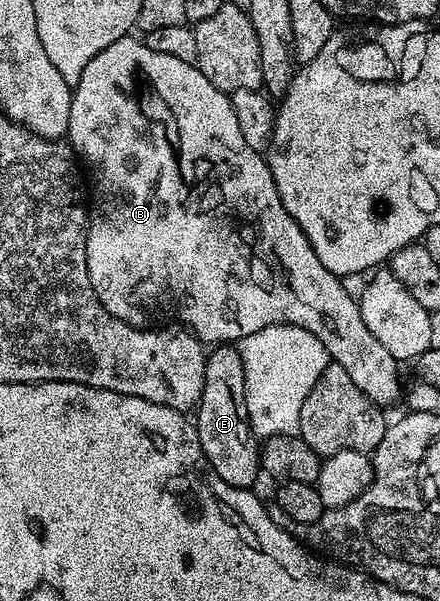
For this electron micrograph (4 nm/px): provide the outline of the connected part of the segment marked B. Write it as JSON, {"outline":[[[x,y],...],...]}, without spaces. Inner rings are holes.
{"outline":[[[127,37],[127,38],[125,38],[125,39],[121,39],[121,40],[120,40],[120,41],[112,41],[112,42],[111,42],[111,43],[110,43],[110,44],[109,44],[109,45],[108,45],[108,49],[100,49],[100,53],[96,53],[96,57],[92,57],[92,61],[88,61],[88,65],[84,65],[84,73],[80,73],[80,81],[79,81],[79,82],[78,82],[78,84],[76,84],[76,86],[75,86],[75,87],[73,87],[73,89],[72,89],[72,113],[71,113],[71,114],[70,114],[70,129],[69,129],[69,132],[68,132],[68,142],[69,142],[69,144],[70,144],[70,146],[71,146],[71,147],[73,147],[73,148],[74,148],[74,150],[75,150],[75,152],[76,152],[76,155],[77,155],[77,158],[78,158],[78,159],[79,159],[79,160],[81,160],[81,162],[82,162],[82,163],[83,163],[83,164],[84,164],[84,167],[85,167],[85,170],[86,170],[86,171],[87,171],[87,172],[88,172],[88,175],[89,175],[89,171],[88,171],[88,170],[90,170],[90,175],[91,175],[91,177],[92,177],[92,178],[94,178],[94,203],[93,203],[93,199],[92,199],[92,202],[91,202],[91,203],[90,203],[90,204],[89,204],[89,207],[88,207],[88,226],[87,226],[87,228],[86,228],[86,264],[87,264],[87,265],[88,265],[88,277],[89,277],[89,278],[90,278],[90,284],[91,284],[91,285],[92,285],[92,289],[93,289],[93,290],[94,290],[94,292],[95,292],[95,293],[96,293],[96,297],[97,297],[97,298],[98,298],[98,300],[99,300],[99,301],[100,301],[100,305],[104,305],[104,309],[108,309],[108,313],[112,313],[112,317],[116,317],[116,318],[117,318],[117,319],[119,319],[119,320],[120,320],[120,321],[124,321],[124,322],[125,322],[125,323],[127,323],[127,324],[128,324],[128,325],[132,325],[132,326],[133,326],[133,327],[140,327],[140,328],[145,328],[145,327],[146,327],[146,326],[147,326],[147,323],[146,323],[146,311],[151,311],[151,313],[152,313],[152,314],[154,314],[154,315],[158,315],[158,314],[160,314],[160,313],[161,313],[161,311],[163,311],[163,313],[164,313],[164,314],[166,314],[166,315],[171,315],[171,317],[172,317],[172,318],[174,318],[174,319],[179,319],[179,321],[180,321],[180,322],[182,322],[182,323],[179,323],[179,324],[181,324],[181,326],[182,326],[182,327],[183,327],[183,328],[186,328],[186,329],[189,329],[189,330],[191,330],[191,331],[193,331],[193,332],[194,332],[194,334],[195,334],[195,335],[197,335],[197,336],[198,336],[198,338],[199,338],[199,339],[201,339],[201,340],[202,340],[202,342],[203,342],[203,344],[206,344],[206,345],[226,345],[226,344],[229,344],[229,343],[230,343],[230,342],[231,342],[231,341],[241,341],[241,339],[243,339],[243,338],[244,338],[244,337],[248,337],[248,336],[249,336],[249,335],[251,335],[251,334],[252,334],[252,333],[256,333],[256,332],[257,332],[257,331],[259,331],[259,330],[260,330],[260,329],[270,329],[270,327],[271,327],[271,326],[272,326],[272,325],[280,325],[280,324],[281,324],[281,323],[291,323],[291,324],[292,324],[292,325],[296,325],[296,326],[297,326],[297,327],[303,327],[303,328],[304,328],[304,329],[308,329],[308,330],[309,330],[309,331],[310,331],[310,332],[311,332],[311,333],[312,333],[312,334],[313,334],[313,335],[315,335],[315,336],[316,336],[316,338],[317,338],[317,339],[319,339],[319,341],[320,341],[320,342],[322,342],[322,344],[323,344],[323,345],[324,345],[324,349],[325,349],[325,350],[326,350],[326,352],[328,352],[328,354],[330,354],[330,357],[331,357],[331,360],[333,360],[333,362],[335,362],[335,363],[339,363],[339,364],[340,364],[340,365],[344,365],[344,369],[348,369],[348,377],[352,377],[352,381],[353,381],[353,382],[354,382],[354,383],[355,383],[355,385],[357,385],[357,387],[358,387],[358,388],[360,388],[360,393],[364,393],[364,394],[365,394],[365,395],[367,395],[367,397],[369,397],[369,398],[370,398],[370,399],[371,399],[371,401],[373,401],[373,402],[374,402],[374,403],[377,403],[377,404],[378,404],[378,406],[379,406],[379,407],[381,407],[381,408],[383,408],[383,409],[386,409],[386,408],[389,408],[389,407],[388,407],[388,405],[389,405],[389,403],[394,403],[394,402],[396,402],[396,401],[397,401],[397,399],[398,399],[398,402],[399,402],[399,399],[400,399],[400,396],[401,396],[401,395],[402,395],[402,394],[403,394],[403,391],[404,391],[404,387],[401,387],[401,385],[400,385],[400,384],[398,384],[398,367],[399,367],[399,364],[398,364],[398,363],[397,363],[397,362],[396,362],[396,361],[395,361],[395,360],[394,360],[394,358],[393,358],[393,357],[392,357],[392,353],[388,353],[388,349],[384,349],[384,345],[380,345],[380,341],[376,341],[376,337],[372,337],[372,333],[368,333],[368,325],[364,325],[364,321],[363,321],[363,320],[362,320],[362,318],[361,318],[361,317],[360,317],[360,313],[359,313],[359,312],[358,312],[358,299],[357,299],[357,298],[355,298],[355,296],[352,296],[352,295],[349,295],[349,294],[348,294],[348,293],[347,293],[347,292],[346,292],[346,291],[345,291],[345,290],[344,290],[344,288],[342,288],[342,281],[341,281],[341,278],[339,278],[339,276],[337,276],[337,275],[333,275],[333,273],[332,273],[332,272],[330,272],[330,271],[329,271],[329,270],[328,270],[328,269],[324,269],[324,265],[320,265],[320,257],[316,257],[316,253],[315,253],[315,252],[314,252],[314,250],[313,250],[313,249],[312,249],[312,245],[311,245],[311,244],[310,244],[310,242],[309,242],[309,241],[308,241],[308,237],[304,237],[304,233],[303,233],[303,232],[302,232],[302,230],[301,230],[301,229],[300,229],[300,225],[299,225],[299,224],[298,224],[298,222],[297,222],[297,221],[296,221],[296,220],[295,220],[295,219],[294,219],[294,218],[293,218],[293,217],[292,217],[292,216],[291,216],[291,215],[290,215],[290,214],[289,214],[289,213],[288,213],[288,209],[284,209],[284,201],[280,201],[280,193],[279,193],[279,192],[278,192],[278,190],[277,190],[277,189],[276,189],[276,185],[275,185],[275,184],[274,184],[274,178],[273,178],[273,177],[272,177],[272,173],[271,173],[271,172],[270,172],[270,167],[269,167],[269,166],[268,166],[268,165],[267,165],[267,163],[266,163],[266,161],[265,161],[265,158],[263,158],[263,156],[262,156],[262,155],[261,155],[261,154],[260,154],[260,152],[259,152],[259,151],[257,151],[257,150],[256,150],[256,149],[252,149],[252,145],[248,145],[248,141],[244,141],[244,136],[243,136],[243,135],[241,135],[241,134],[240,134],[240,125],[236,125],[236,112],[235,112],[235,111],[233,111],[233,110],[232,110],[232,105],[231,105],[231,104],[230,104],[230,97],[229,97],[229,94],[227,94],[227,92],[225,92],[225,91],[221,91],[221,90],[220,90],[220,89],[216,89],[216,85],[212,85],[212,81],[208,81],[208,77],[204,77],[204,73],[200,73],[200,69],[199,69],[199,68],[198,68],[198,66],[196,66],[196,65],[195,65],[195,64],[193,64],[193,63],[189,63],[189,62],[188,62],[188,61],[180,61],[180,60],[178,60],[178,59],[177,59],[177,57],[168,57],[168,53],[156,53],[156,49],[148,49],[148,45],[147,45],[147,44],[146,44],[146,42],[145,42],[145,41],[143,41],[143,40],[142,40],[142,39],[141,39],[141,38],[138,38],[138,39],[134,39],[134,38],[135,38],[135,37]]]}

